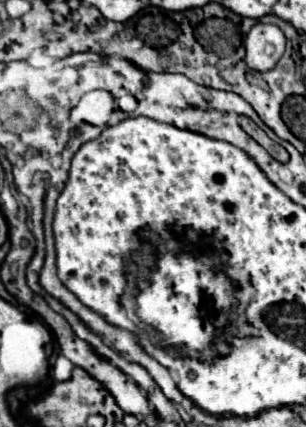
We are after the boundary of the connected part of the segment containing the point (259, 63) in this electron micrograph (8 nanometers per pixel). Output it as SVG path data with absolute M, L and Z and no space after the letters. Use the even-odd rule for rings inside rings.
M254 24L244 40L246 64L254 72L268 72L284 54L286 38L274 24Z

